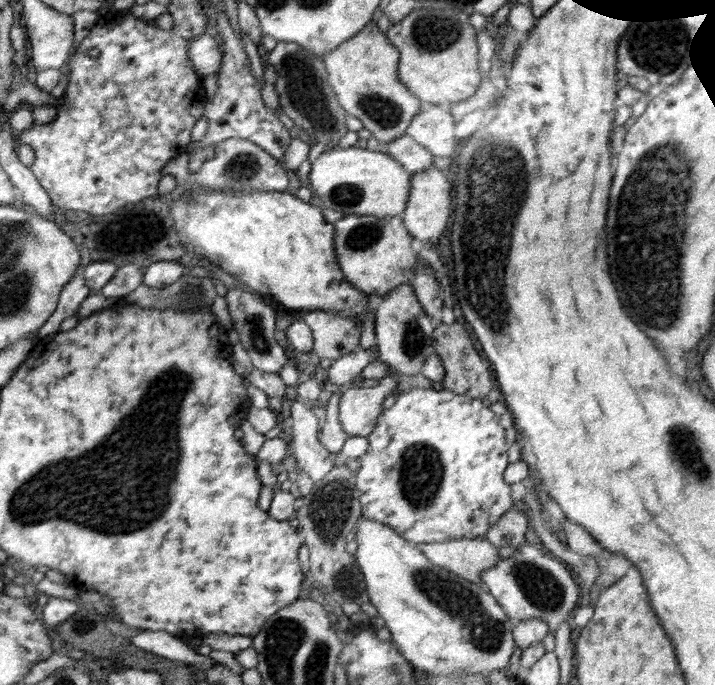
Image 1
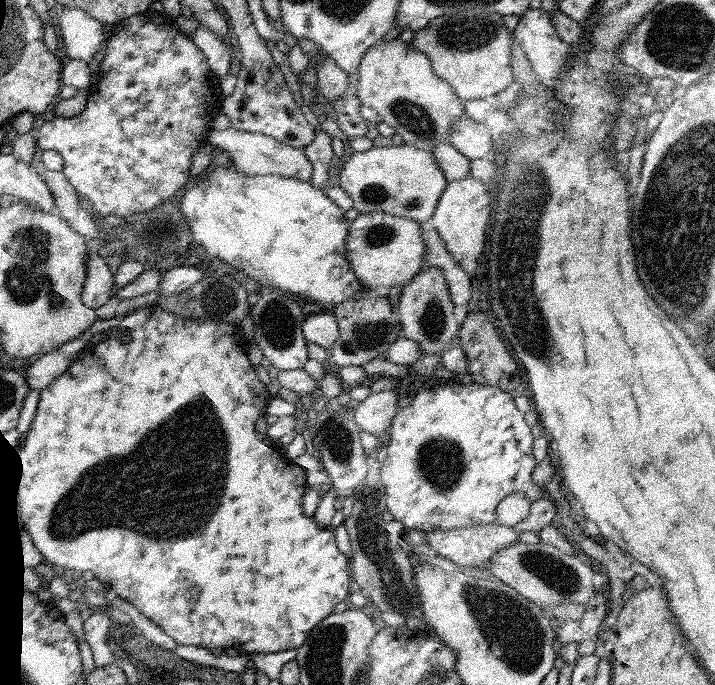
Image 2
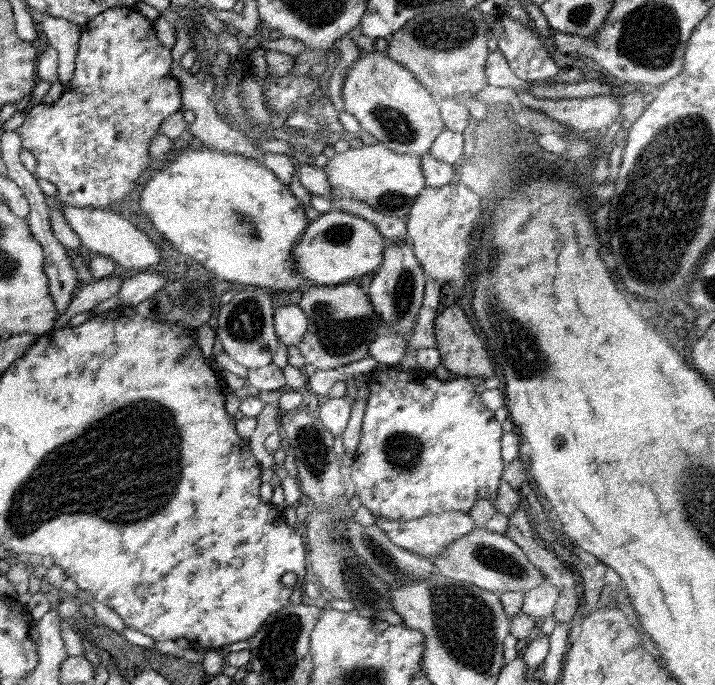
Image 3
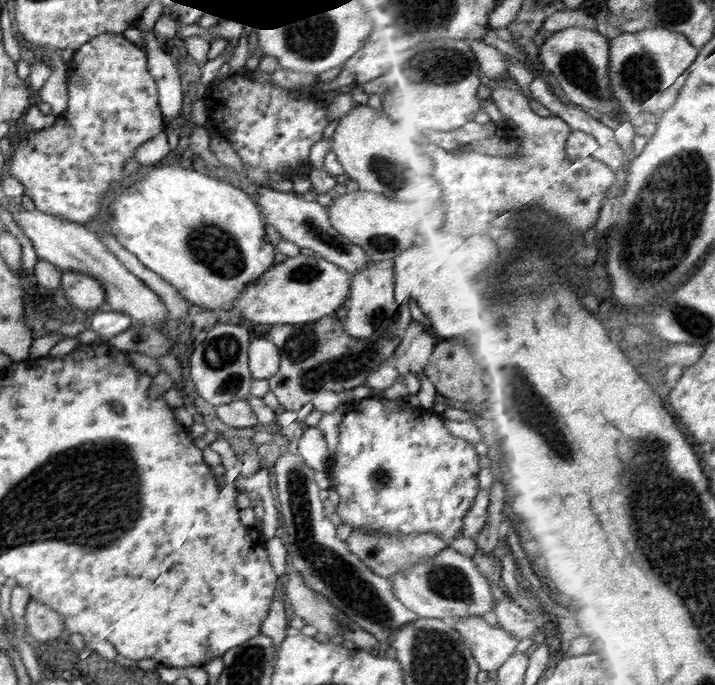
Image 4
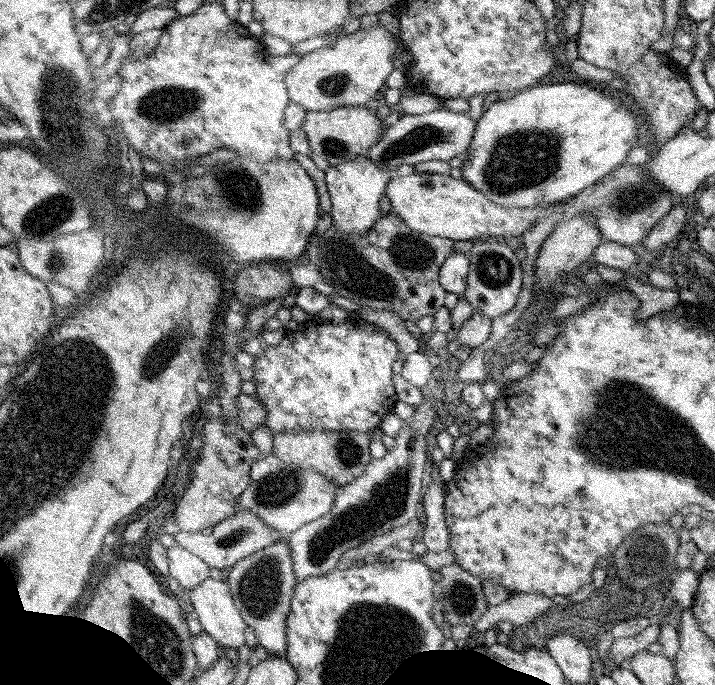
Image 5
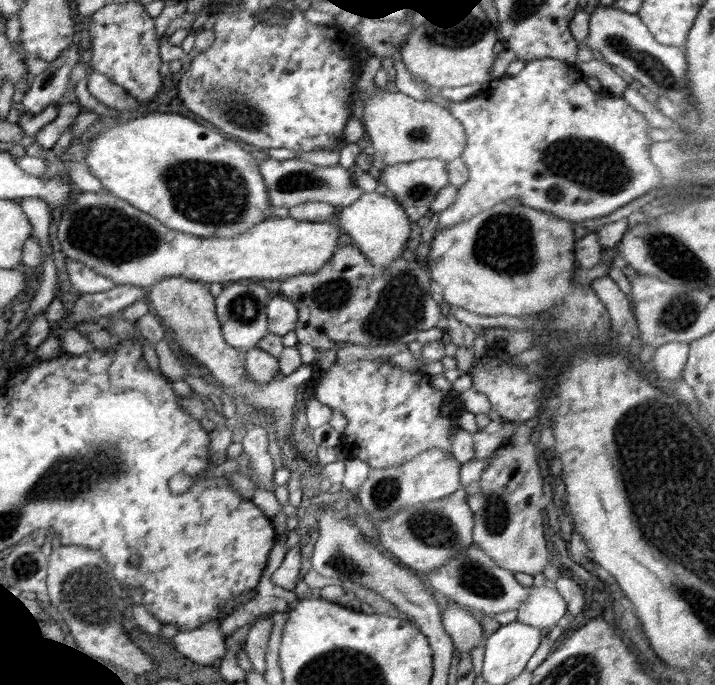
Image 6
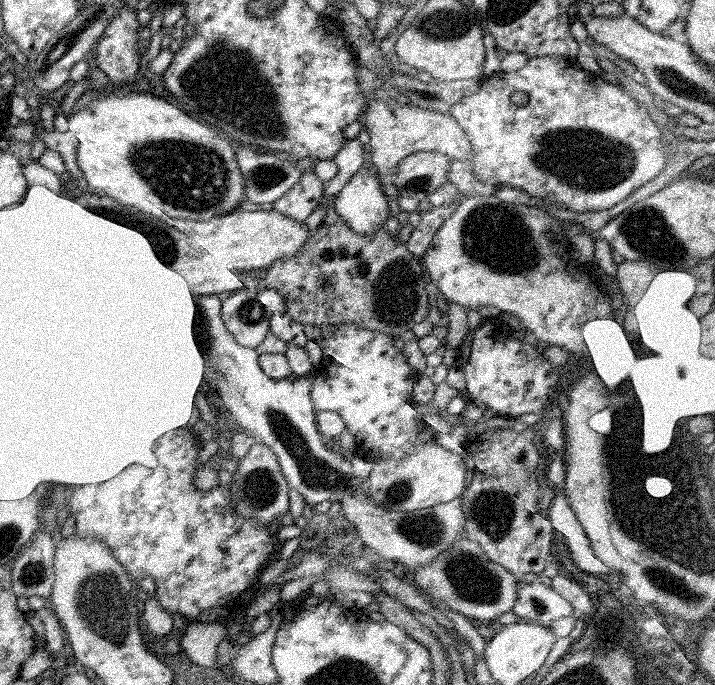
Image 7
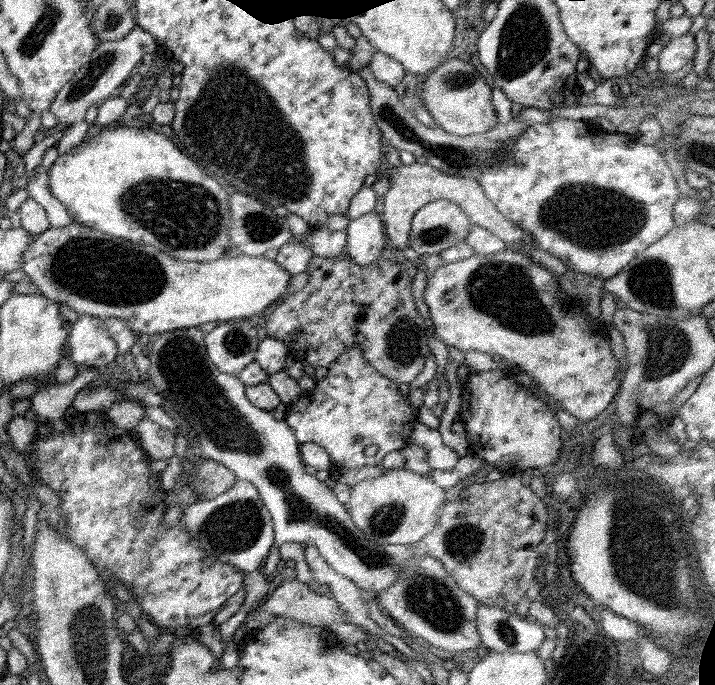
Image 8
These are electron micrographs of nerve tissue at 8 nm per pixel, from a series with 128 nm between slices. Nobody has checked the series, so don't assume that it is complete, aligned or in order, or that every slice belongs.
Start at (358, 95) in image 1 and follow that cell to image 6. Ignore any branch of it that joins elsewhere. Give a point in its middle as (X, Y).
(401, 130)

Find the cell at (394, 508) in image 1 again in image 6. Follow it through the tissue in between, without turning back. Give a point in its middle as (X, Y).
(393, 415)

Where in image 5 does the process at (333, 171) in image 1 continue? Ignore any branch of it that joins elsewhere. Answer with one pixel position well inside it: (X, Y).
(339, 136)

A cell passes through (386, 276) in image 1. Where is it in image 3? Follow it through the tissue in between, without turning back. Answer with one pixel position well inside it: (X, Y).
(339, 248)

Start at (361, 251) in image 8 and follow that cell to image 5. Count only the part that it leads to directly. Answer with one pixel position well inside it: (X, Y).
(355, 187)

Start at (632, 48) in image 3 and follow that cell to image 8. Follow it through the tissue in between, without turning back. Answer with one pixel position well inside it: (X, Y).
(680, 51)

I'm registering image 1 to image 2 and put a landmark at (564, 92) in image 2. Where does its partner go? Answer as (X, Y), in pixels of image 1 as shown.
(537, 93)

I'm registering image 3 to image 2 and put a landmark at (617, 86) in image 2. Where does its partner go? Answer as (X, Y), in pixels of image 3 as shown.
(590, 87)

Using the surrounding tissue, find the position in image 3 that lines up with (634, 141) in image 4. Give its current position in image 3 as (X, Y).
(639, 107)

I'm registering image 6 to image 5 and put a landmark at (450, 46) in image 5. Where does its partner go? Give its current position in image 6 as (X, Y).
(297, 90)

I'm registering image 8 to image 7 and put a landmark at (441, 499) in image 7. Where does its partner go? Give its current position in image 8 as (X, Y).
(425, 536)

